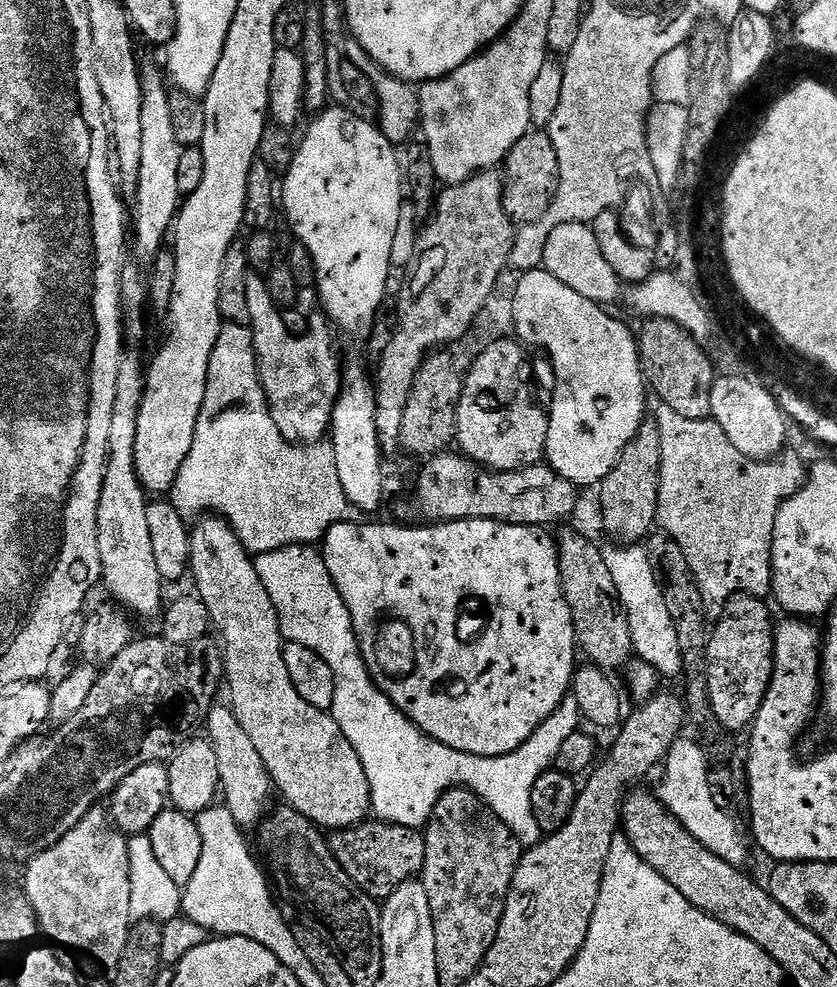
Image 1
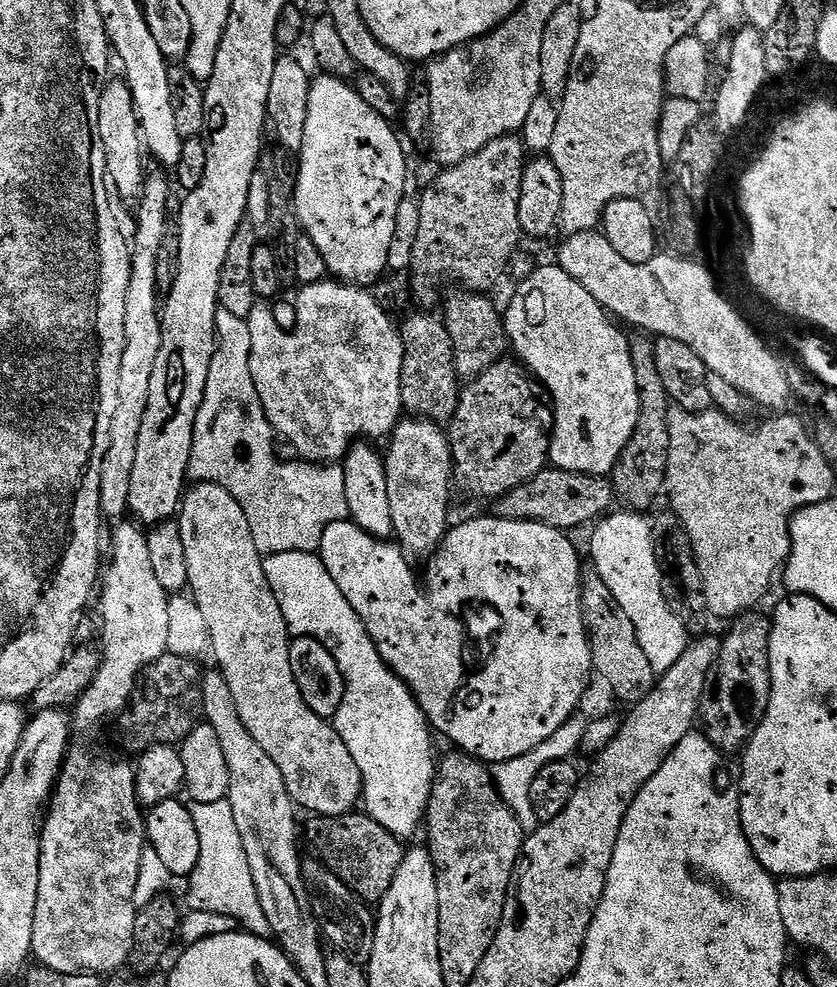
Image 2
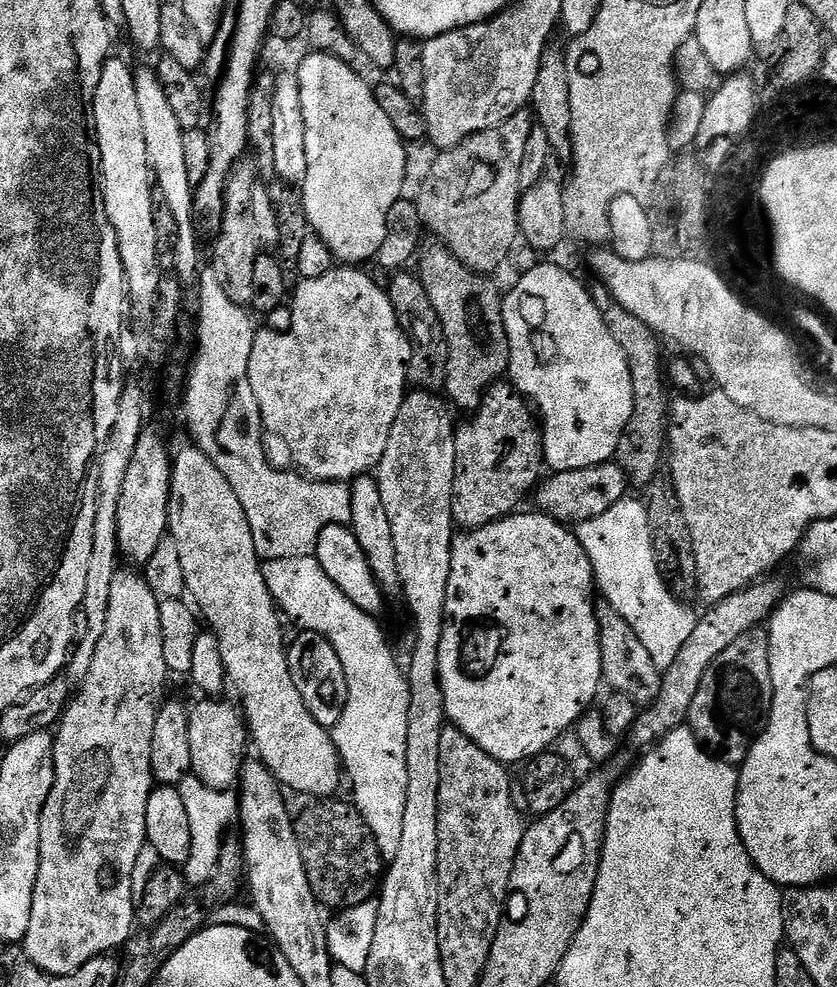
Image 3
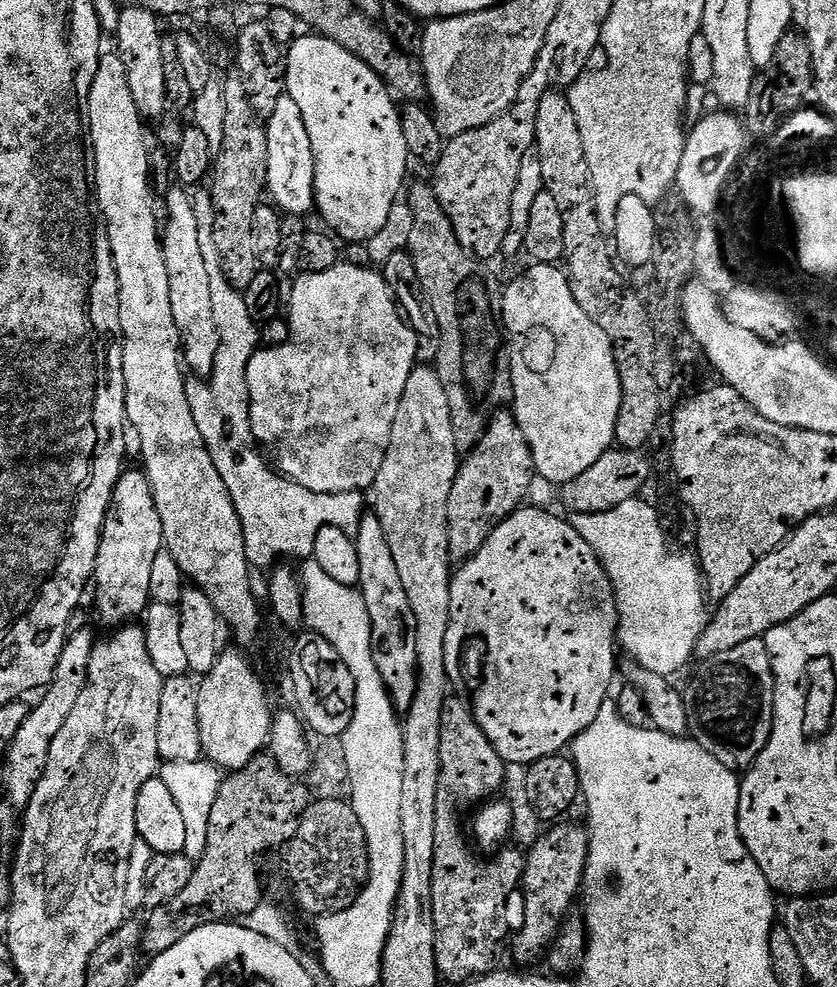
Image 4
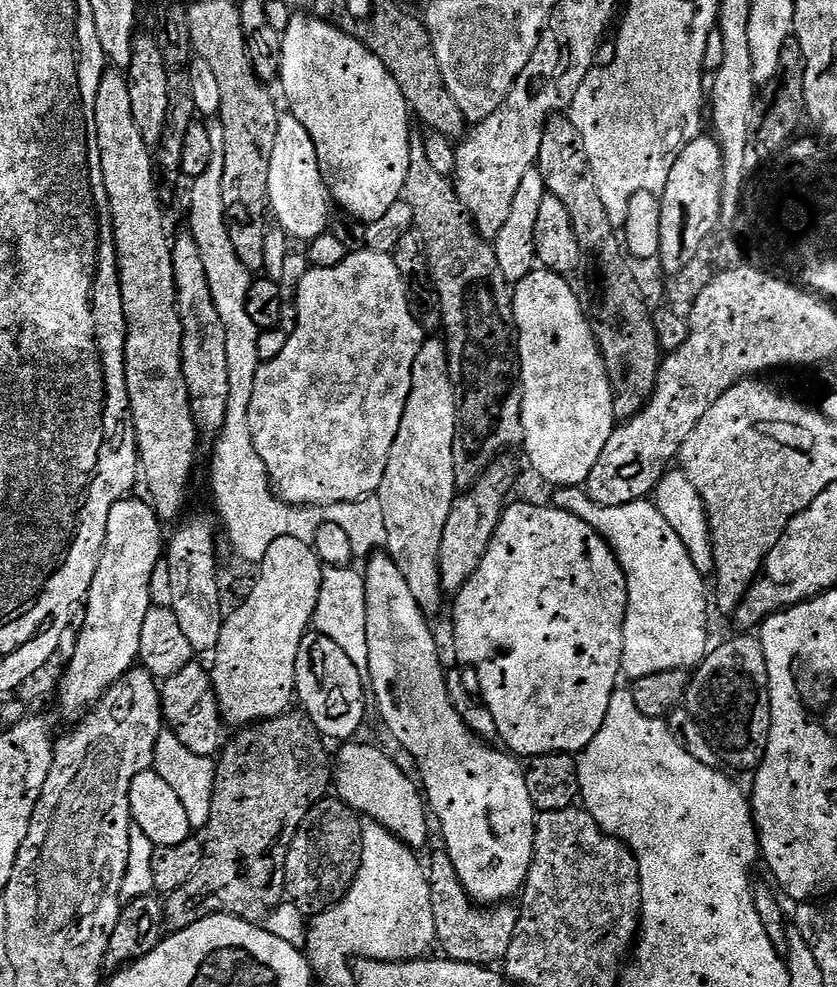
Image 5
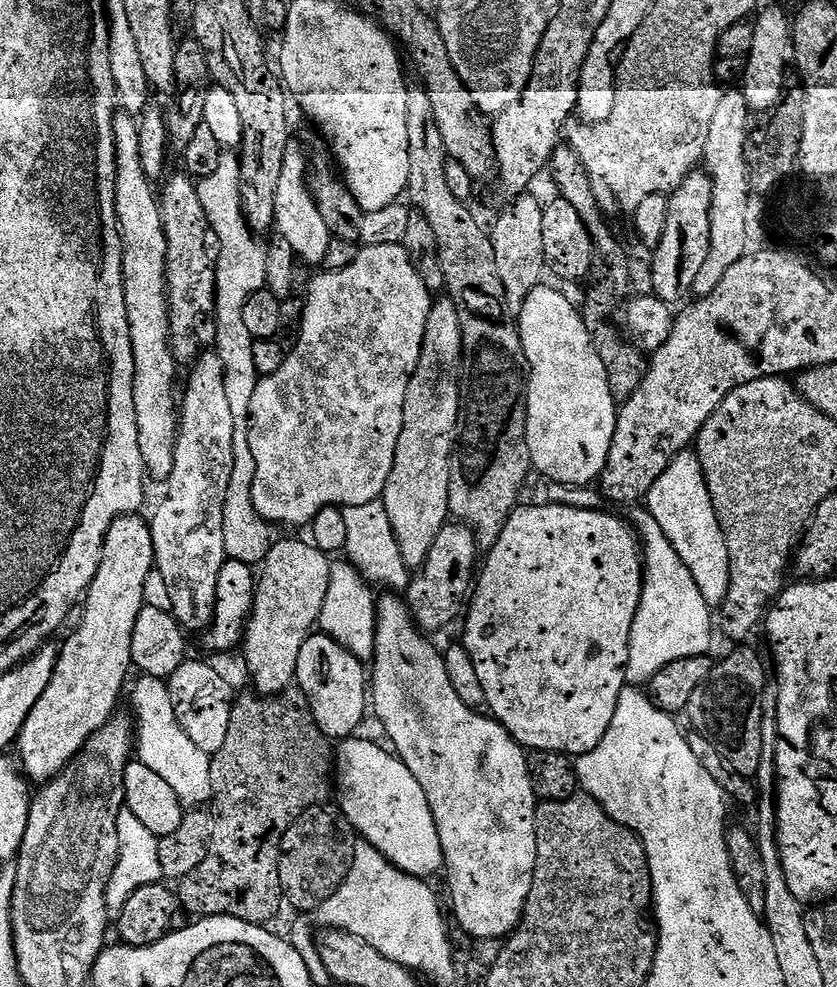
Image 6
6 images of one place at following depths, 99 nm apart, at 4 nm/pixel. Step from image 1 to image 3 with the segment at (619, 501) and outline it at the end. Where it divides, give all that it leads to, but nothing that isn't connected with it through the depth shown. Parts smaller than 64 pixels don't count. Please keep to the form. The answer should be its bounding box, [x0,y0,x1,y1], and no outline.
[591,286,670,486]

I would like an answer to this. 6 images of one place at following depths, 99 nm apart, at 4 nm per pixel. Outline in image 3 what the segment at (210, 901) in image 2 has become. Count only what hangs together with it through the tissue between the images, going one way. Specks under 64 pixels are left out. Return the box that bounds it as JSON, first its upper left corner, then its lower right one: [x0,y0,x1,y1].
[178,774,238,886]

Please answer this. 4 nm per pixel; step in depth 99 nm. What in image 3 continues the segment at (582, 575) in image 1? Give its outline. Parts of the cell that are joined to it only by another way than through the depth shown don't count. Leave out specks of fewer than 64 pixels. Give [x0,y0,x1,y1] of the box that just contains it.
[596,602,662,706]

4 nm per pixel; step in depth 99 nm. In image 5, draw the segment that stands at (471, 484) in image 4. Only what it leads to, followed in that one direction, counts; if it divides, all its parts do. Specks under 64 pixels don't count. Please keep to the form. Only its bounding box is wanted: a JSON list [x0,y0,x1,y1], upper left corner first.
[440,455,516,594]

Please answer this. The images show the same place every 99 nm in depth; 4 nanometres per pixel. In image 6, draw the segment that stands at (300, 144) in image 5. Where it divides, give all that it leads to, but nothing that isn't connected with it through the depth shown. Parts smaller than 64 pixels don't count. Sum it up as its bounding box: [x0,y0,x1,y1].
[274,146,334,266]

